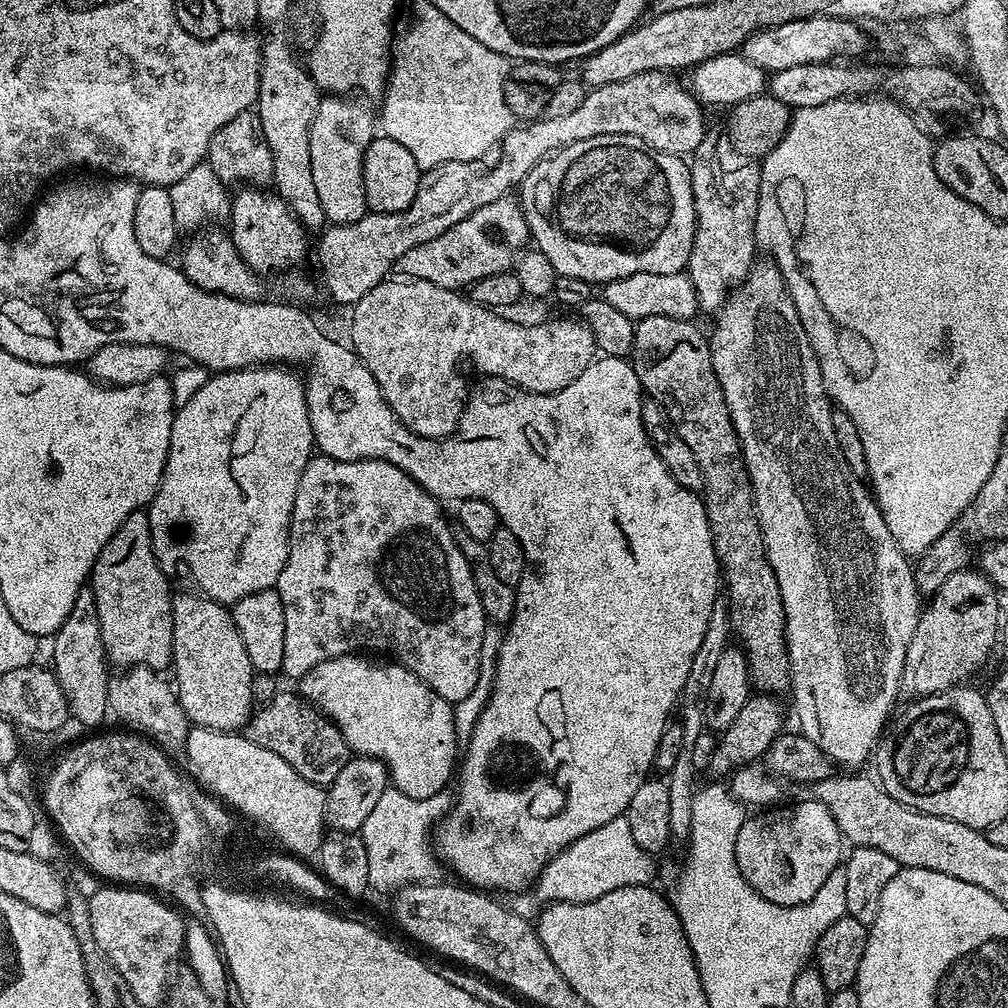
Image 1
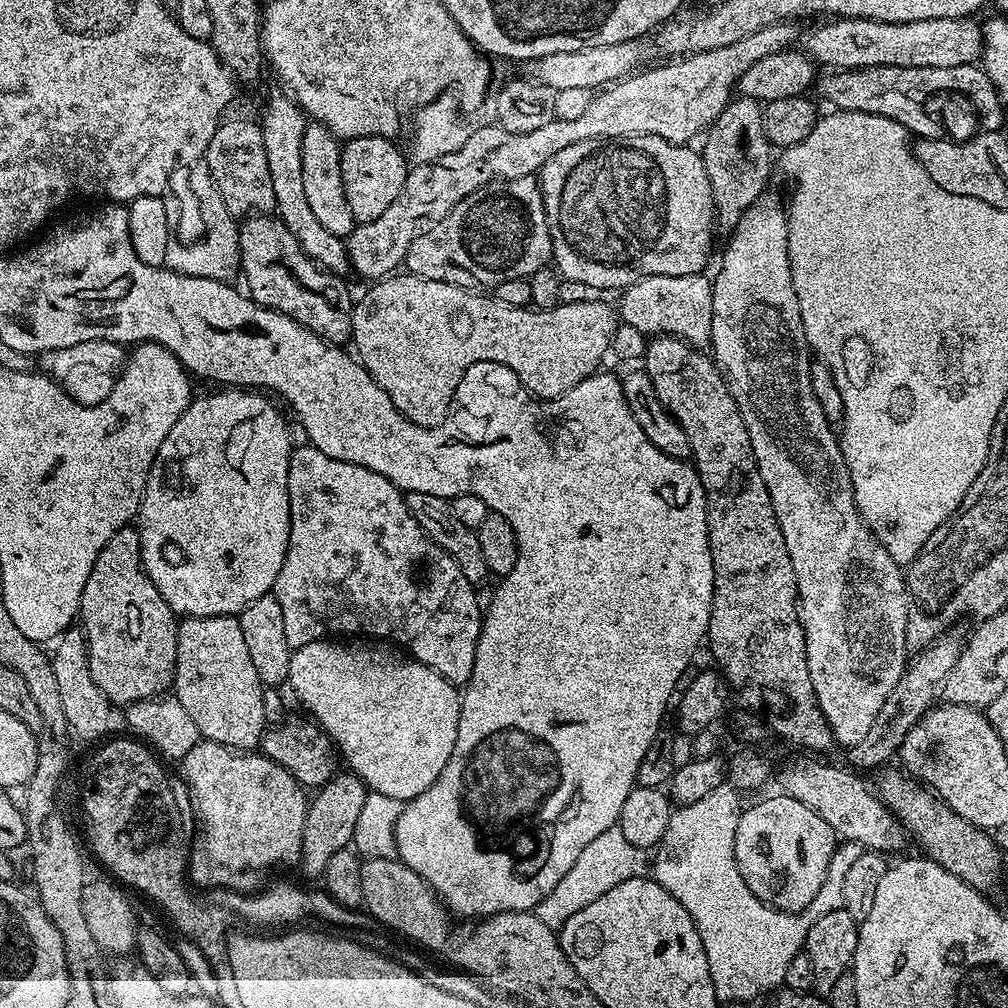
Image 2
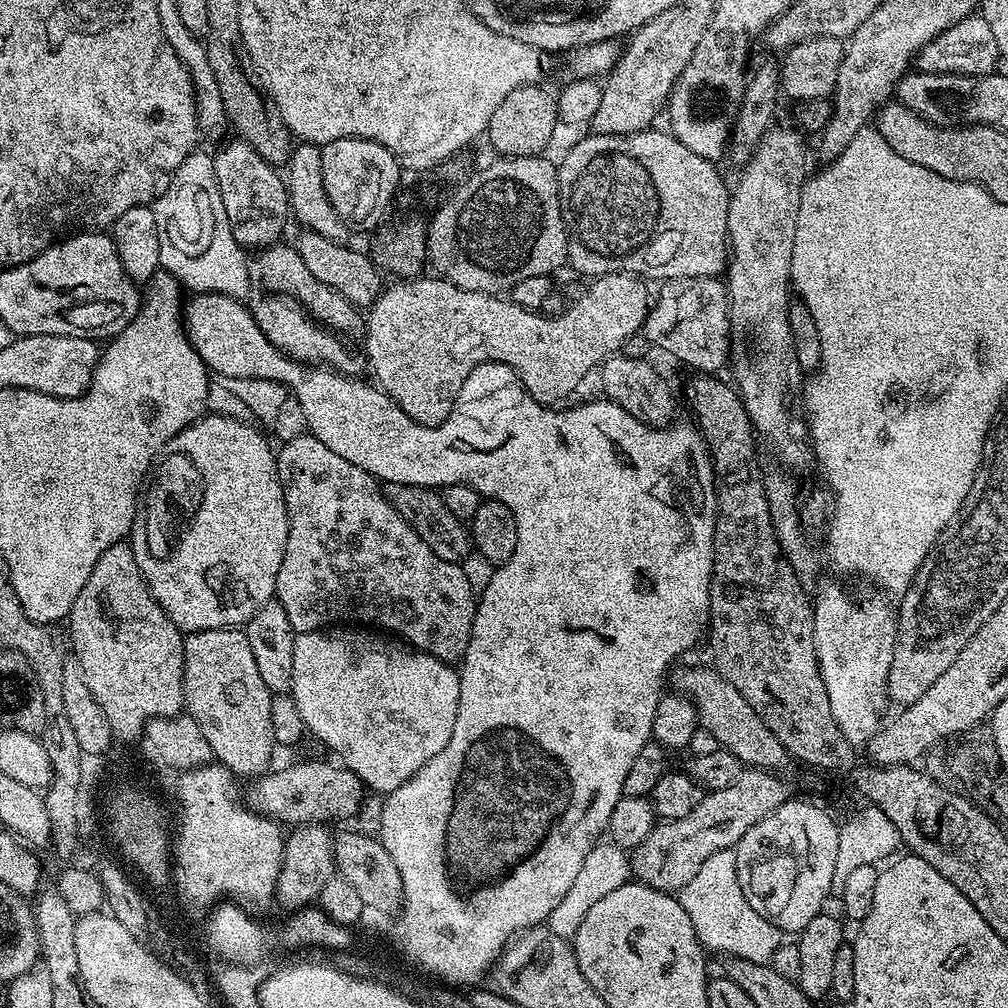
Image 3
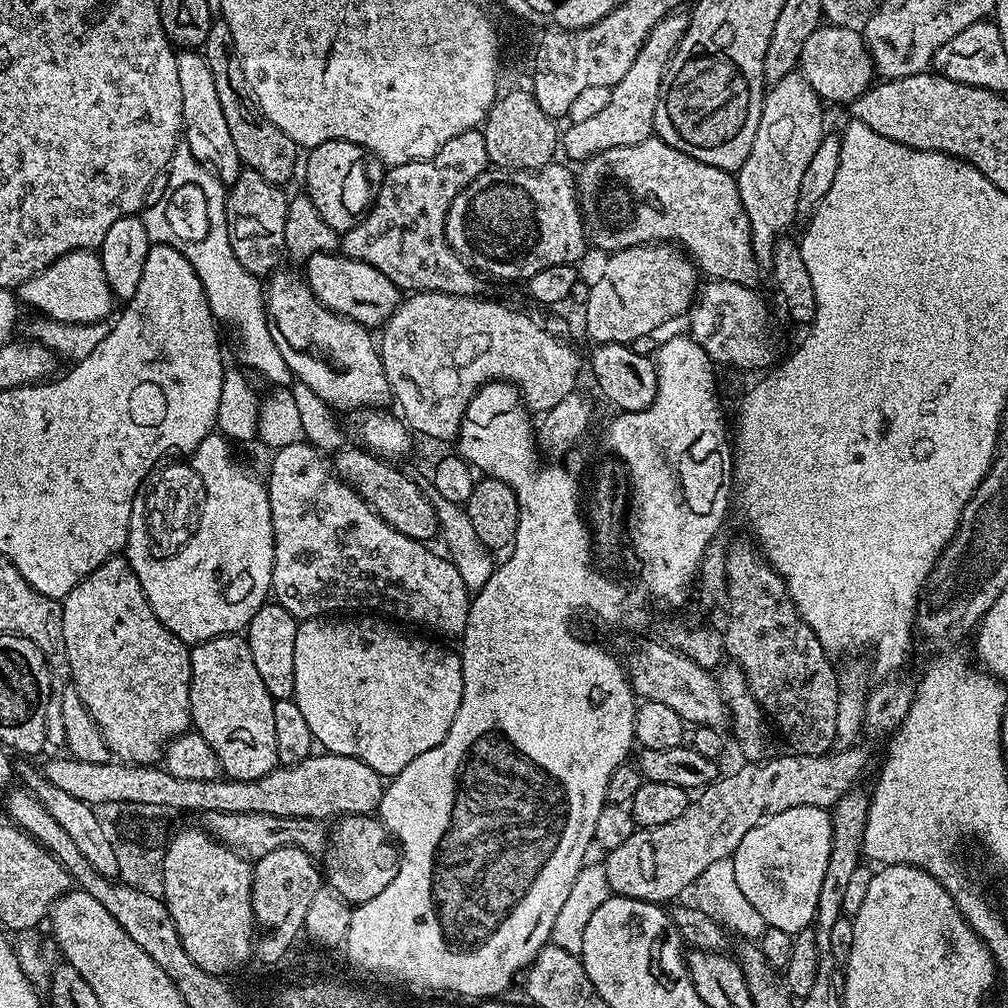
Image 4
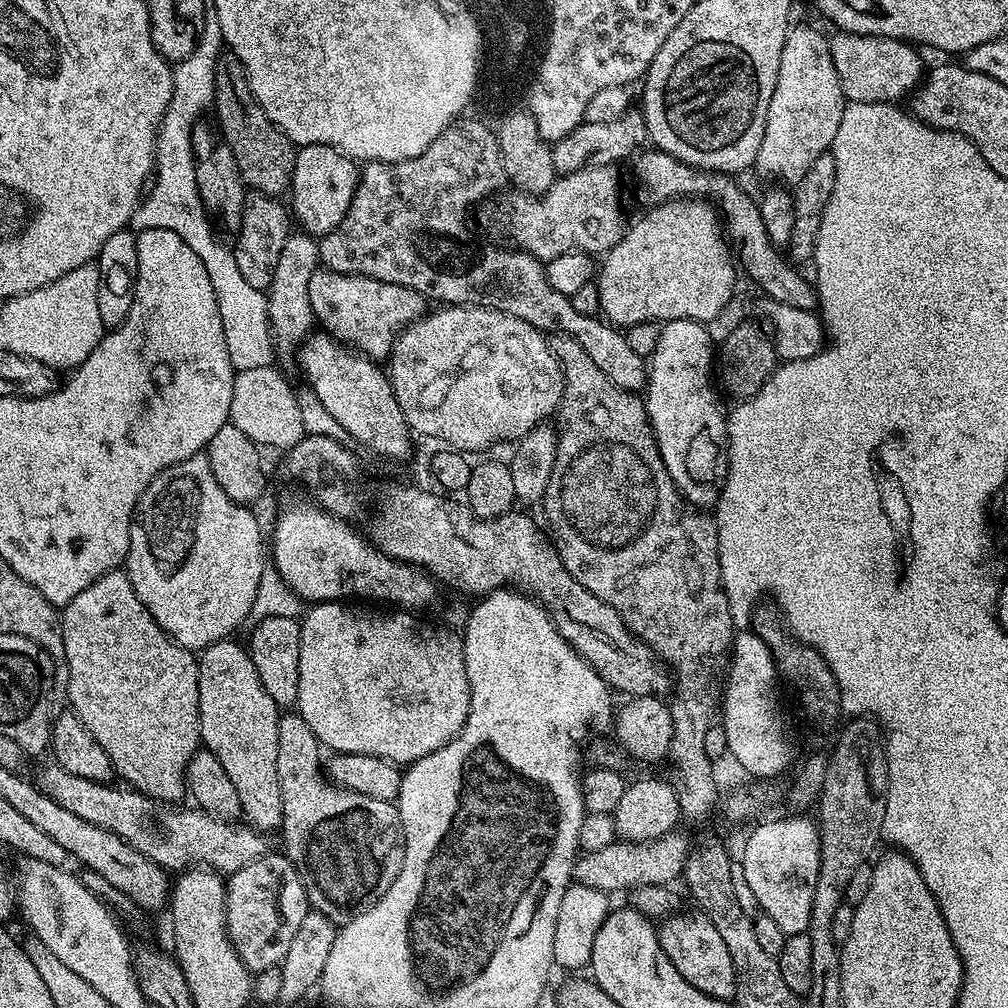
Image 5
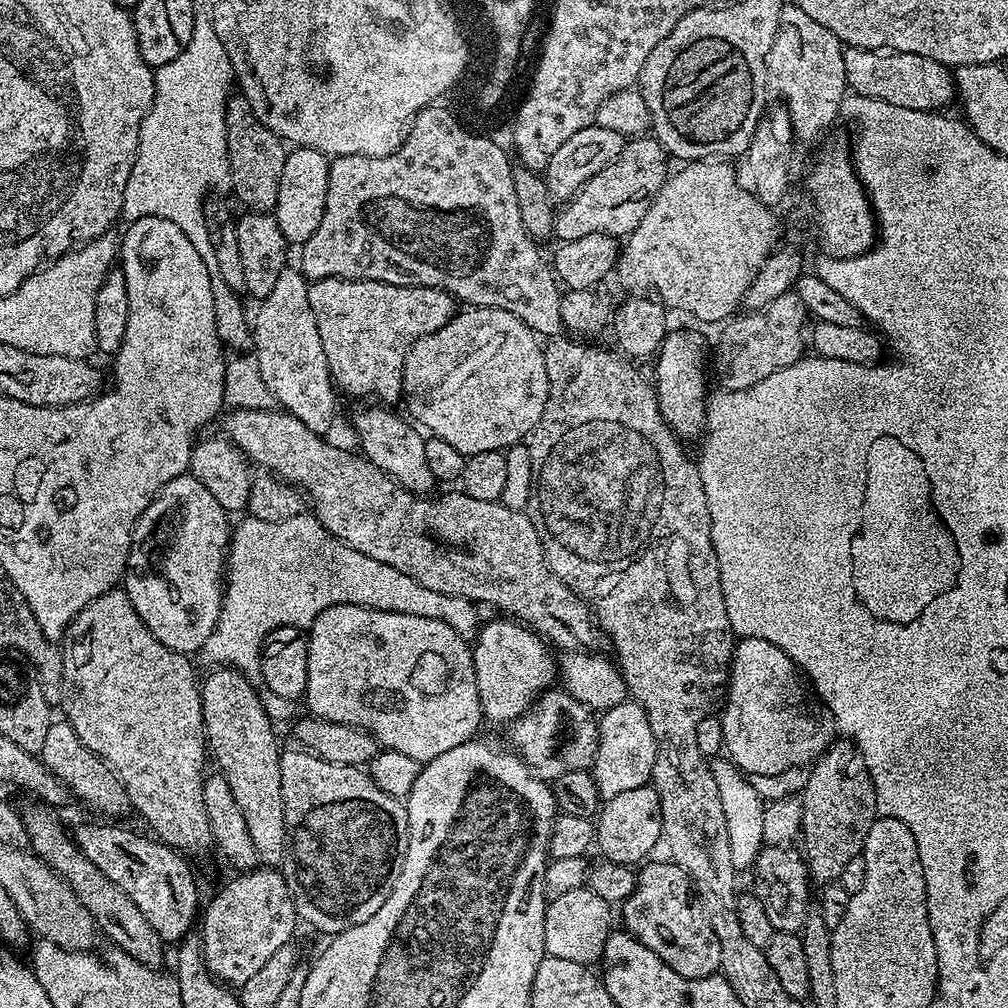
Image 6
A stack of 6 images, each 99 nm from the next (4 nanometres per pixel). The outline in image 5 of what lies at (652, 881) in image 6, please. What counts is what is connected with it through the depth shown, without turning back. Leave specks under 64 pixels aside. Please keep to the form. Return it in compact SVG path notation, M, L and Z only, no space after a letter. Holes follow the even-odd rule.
M681 910L667 917L659 925L658 931L662 950L666 950L666 958L674 962L674 970L678 970L678 974L682 974L690 986L718 1000L731 1001L735 997L734 962L730 958L730 950L726 950L726 942L722 942L722 937L718 935L718 930L714 930L714 922L710 922L710 918L706 918L699 910Z

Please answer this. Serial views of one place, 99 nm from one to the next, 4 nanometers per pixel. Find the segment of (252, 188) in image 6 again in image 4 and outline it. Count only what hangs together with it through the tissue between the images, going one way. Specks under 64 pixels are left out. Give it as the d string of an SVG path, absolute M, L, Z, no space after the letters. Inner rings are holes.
M223 18L213 19L210 34L206 34L202 55L214 74L218 102L222 102L222 115L226 117L230 135L234 137L234 146L238 146L241 165L262 174L266 182L287 185L287 180L298 172L298 145L289 136L282 134L282 130L278 130L278 126L274 126L274 122L270 122L270 118L266 118L266 114L262 114L257 106L255 96L248 89L240 55L234 46L234 34L230 34L230 26L226 26Z

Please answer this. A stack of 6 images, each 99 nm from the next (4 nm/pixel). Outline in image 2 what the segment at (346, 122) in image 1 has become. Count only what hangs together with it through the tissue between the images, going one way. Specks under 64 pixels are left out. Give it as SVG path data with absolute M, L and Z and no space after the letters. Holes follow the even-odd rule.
M315 122L305 123L302 134L302 183L304 183L306 199L310 205L310 211L318 217L318 222L330 234L346 238L352 229L356 227L354 214L350 214L350 202L346 200L346 190L342 186L342 162L340 161L341 141L324 124Z

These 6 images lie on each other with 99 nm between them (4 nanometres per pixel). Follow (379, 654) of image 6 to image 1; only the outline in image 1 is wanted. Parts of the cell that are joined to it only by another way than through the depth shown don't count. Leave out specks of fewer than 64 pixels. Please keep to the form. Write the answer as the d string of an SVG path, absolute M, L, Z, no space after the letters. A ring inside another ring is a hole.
M349 654L339 656L338 658L330 658L326 662L318 662L318 666L314 666L314 670L310 670L305 676L299 677L298 687L299 695L303 696L310 704L315 704L328 719L333 720L338 726L338 730L342 730L342 738L346 738L349 749L357 756L369 756L375 760L380 759L382 763L388 767L388 778L391 787L399 790L402 794L406 794L410 798L430 798L434 794L445 791L449 786L448 779L453 779L454 773L458 768L458 748L456 752L456 743L458 737L456 734L456 723L454 722L454 714L452 713L453 705L448 703L446 698L442 698L430 686L426 686L426 682L422 682L422 678L415 676L412 671L404 667L399 662L387 662L388 664L379 664L376 660L367 660L364 654Z

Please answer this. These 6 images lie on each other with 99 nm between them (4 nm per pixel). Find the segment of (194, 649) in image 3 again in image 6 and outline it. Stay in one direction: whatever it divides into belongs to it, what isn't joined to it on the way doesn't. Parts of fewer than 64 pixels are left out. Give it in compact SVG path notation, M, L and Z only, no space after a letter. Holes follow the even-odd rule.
M216 666L211 669L212 673L208 677L203 677L200 686L200 701L202 702L202 714L204 715L204 738L206 741L207 751L216 759L219 775L226 778L226 782L230 782L230 790L234 794L234 802L238 802L238 810L242 810L242 818L246 818L246 826L250 829L250 839L254 842L254 846L264 850L260 853L260 864L269 868L279 869L284 862L284 855L288 852L288 827L286 826L286 810L282 802L282 770L280 769L280 753L281 745L276 745L276 732L274 729L274 721L268 716L267 710L264 709L264 701L261 693L256 693L256 688L251 679L246 677L236 668L226 668ZM267 848L276 848L272 852L272 856L267 852Z

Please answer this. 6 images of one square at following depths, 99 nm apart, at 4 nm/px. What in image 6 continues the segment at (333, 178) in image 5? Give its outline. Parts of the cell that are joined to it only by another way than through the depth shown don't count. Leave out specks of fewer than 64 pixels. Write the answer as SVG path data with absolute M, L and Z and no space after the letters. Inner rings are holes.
M296 146L289 151L286 166L282 166L282 183L278 186L278 202L274 209L278 230L282 230L289 245L299 246L307 242L310 234L318 230L318 222L322 222L330 178L329 163L329 157L313 148Z

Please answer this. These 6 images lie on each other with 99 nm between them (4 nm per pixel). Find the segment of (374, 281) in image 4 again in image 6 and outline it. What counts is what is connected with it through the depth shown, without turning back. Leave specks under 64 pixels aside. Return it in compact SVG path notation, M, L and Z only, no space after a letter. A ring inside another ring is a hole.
M326 278L311 281L308 293L333 385L343 395L345 392L348 396L377 396L380 399L377 401L384 406L395 405L395 400L399 401L404 395L404 359L414 342L446 326L446 322L450 322L458 311L454 297L440 288L411 288L373 280Z

